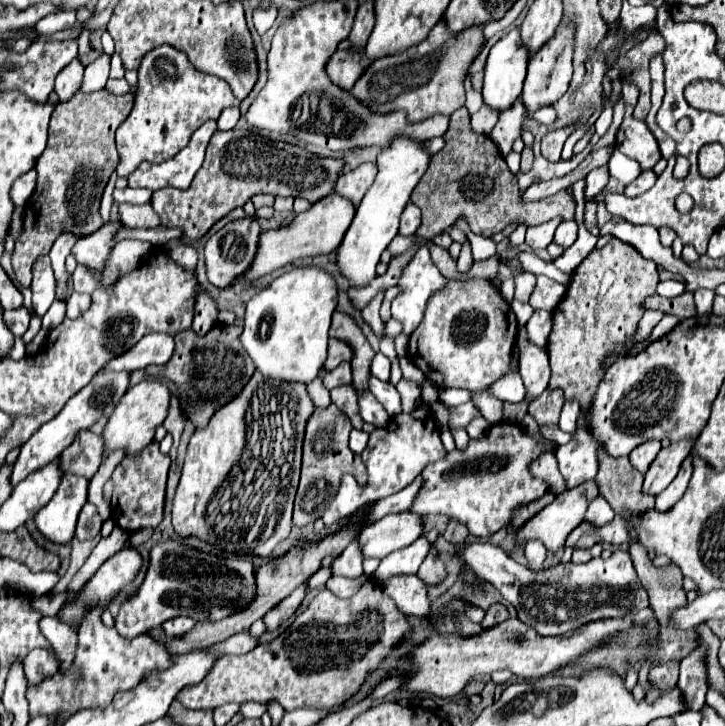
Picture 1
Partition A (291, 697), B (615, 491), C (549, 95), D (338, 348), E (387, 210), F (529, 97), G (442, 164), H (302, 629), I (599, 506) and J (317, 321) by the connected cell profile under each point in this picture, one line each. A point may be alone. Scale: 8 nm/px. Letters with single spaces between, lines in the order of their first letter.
A H
B
C F
D
E
G
I
J

